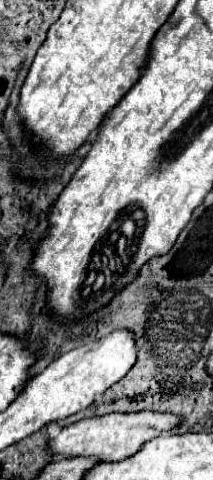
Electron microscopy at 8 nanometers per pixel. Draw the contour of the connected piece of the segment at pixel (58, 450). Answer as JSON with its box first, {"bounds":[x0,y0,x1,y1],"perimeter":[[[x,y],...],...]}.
{"bounds":[50,410,184,462],"perimeter":[[[150,410],[128,414],[112,412],[106,416],[80,420],[62,428],[62,432],[50,440],[50,450],[56,456],[96,456],[102,462],[118,462],[122,458],[134,456],[150,438],[176,430],[182,422],[184,422],[182,416],[174,416],[170,412],[150,412]]]}

